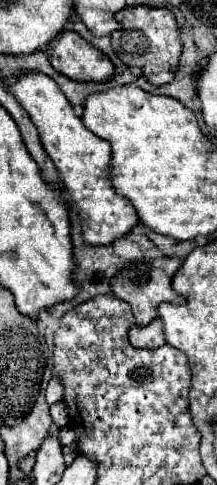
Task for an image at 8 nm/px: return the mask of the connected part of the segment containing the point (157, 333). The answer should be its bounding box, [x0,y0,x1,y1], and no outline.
[128,319,166,349]

